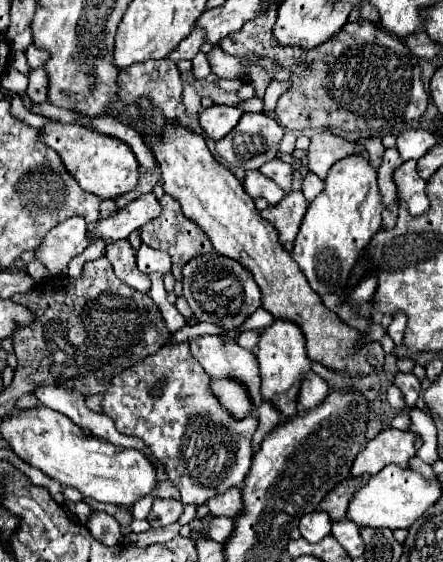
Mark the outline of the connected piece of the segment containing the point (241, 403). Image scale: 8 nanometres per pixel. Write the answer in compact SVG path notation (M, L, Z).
M211 380L211 392L217 396L217 400L223 404L223 408L233 414L233 418L245 418L253 416L253 402L249 392L241 388L241 384L231 380Z

